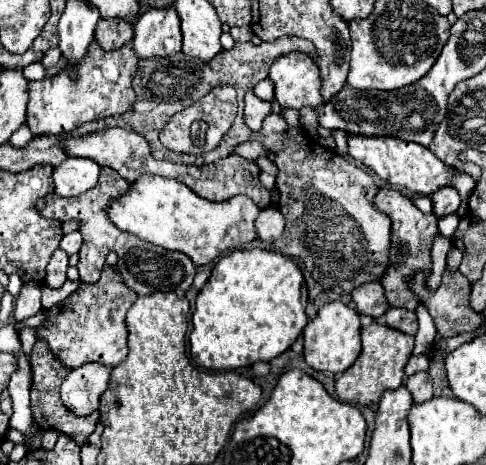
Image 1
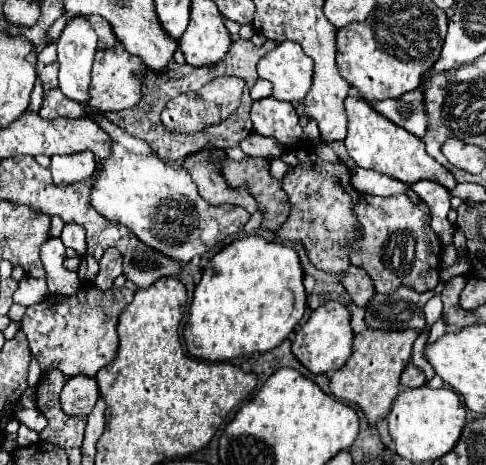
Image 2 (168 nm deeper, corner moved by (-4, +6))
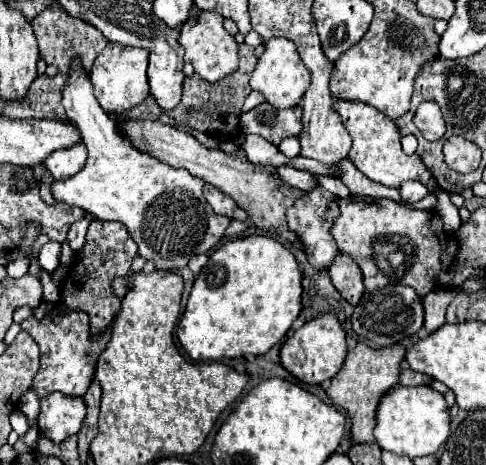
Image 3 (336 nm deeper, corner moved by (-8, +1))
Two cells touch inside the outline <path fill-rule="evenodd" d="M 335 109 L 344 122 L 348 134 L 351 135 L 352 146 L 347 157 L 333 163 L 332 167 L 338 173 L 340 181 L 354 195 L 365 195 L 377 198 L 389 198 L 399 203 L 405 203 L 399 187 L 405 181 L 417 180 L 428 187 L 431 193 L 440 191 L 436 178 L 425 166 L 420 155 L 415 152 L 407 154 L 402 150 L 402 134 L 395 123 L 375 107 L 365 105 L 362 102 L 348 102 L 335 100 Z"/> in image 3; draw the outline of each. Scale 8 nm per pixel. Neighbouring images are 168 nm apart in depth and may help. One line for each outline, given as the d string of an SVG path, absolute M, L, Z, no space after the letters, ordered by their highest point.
M335 100L335 109L341 117L341 122L344 122L348 134L351 135L352 146L347 157L367 179L395 188L399 188L405 181L417 180L428 187L431 193L441 190L440 186L437 186L436 178L433 178L432 172L425 166L420 155L417 152L407 154L402 150L403 136L395 120L389 119L375 107L362 102Z
M343 157L341 161L333 163L333 168L338 173L340 181L354 195L365 195L377 198L389 198L399 203L405 203L402 198L399 188L386 187L382 184L377 184L375 181L370 181L359 169L354 166L349 157Z

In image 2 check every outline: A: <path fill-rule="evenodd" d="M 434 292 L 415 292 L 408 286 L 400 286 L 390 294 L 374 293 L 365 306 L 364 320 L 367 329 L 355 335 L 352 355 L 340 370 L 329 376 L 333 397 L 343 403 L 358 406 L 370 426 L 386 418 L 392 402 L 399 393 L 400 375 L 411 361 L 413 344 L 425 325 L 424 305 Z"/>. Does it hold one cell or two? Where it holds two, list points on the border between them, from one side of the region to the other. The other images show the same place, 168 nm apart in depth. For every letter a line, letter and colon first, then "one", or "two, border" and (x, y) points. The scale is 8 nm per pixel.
A: two, border (367, 329), (403, 330), (410, 328), (416, 331)

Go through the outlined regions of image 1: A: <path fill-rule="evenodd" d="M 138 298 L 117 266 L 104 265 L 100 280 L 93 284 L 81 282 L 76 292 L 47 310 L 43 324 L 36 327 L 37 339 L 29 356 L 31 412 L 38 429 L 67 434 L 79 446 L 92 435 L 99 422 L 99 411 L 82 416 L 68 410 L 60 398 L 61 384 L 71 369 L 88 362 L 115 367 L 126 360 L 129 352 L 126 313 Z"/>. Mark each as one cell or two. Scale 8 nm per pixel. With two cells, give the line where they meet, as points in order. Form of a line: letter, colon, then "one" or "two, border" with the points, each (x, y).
A: two, border (37, 339), (42, 338), (55, 356), (71, 368)

